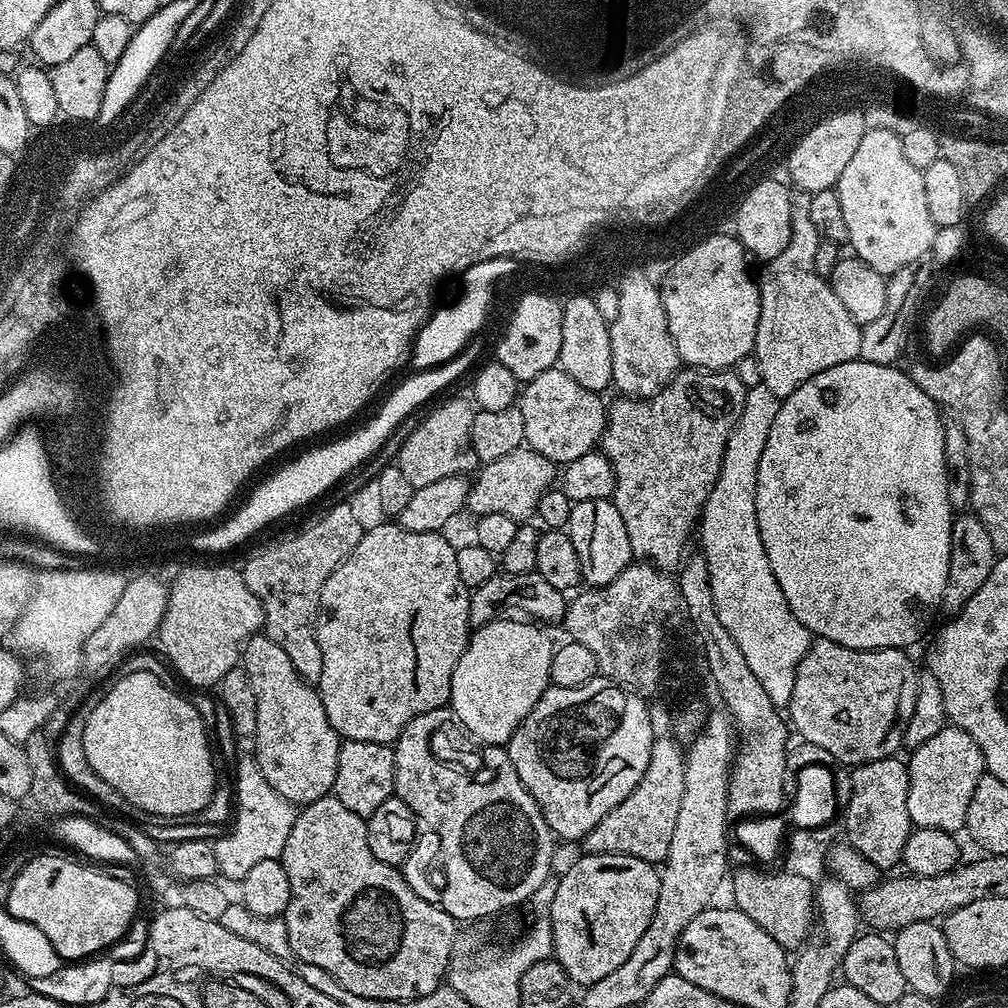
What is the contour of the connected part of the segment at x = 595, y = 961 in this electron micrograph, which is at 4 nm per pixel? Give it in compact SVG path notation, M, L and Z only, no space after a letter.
M621 852L581 857L558 879L557 893L550 903L550 921L554 958L573 985L587 986L618 970L634 954L638 938L654 918L654 906L658 906L660 874L642 858Z

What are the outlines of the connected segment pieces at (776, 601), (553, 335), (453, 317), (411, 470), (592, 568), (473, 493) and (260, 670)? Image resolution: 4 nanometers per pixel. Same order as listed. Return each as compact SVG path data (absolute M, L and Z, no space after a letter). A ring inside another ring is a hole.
M765 384L747 389L742 414L738 418L734 430L730 430L730 438L726 442L726 454L722 454L722 470L718 470L714 490L710 490L704 503L704 510L700 514L698 540L700 536L701 545L699 544L699 547L706 558L706 564L710 566L710 590L714 590L714 606L718 610L718 618L722 621L722 626L726 626L726 630L730 630L730 638L734 638L734 642L738 642L738 650L742 650L746 663L750 666L750 671L758 678L762 690L766 690L766 694L770 694L770 702L774 702L777 706L787 706L790 702L790 694L794 694L794 674L798 674L798 662L802 662L802 658L806 658L806 650L812 645L814 637L806 630L806 626L802 626L802 622L798 622L798 618L794 618L794 610L790 610L790 602L786 602L786 594L782 594L782 586L778 586L778 578L774 578L774 570L770 570L770 558L766 558L766 546L762 546L762 534L758 534L758 514L756 513L758 462L762 462L762 449L766 446L766 437L770 435L770 426L774 426L774 417L778 415L780 402L781 397L774 395Z
M528 292L516 304L504 337L496 344L495 359L517 382L527 382L538 378L546 370L557 367L562 350L562 304L558 299L544 292Z
M509 257L472 264L462 275L462 286L458 296L448 308L436 311L428 318L415 338L410 356L411 365L418 370L437 368L447 364L471 343L470 338L483 326L486 312L498 280L508 272L520 268L519 263Z
M467 399L465 400L448 400L445 404L438 405L401 442L398 463L402 474L406 474L414 490L422 486L430 486L430 482L438 482L441 478L463 476L477 471L478 461L470 442L470 426L474 408Z
M611 500L573 504L566 531L570 542L574 542L574 550L578 552L580 579L585 585L594 588L606 586L614 582L614 578L618 578L618 574L622 574L628 564L633 563L626 522L622 522L622 514L618 514L616 505Z
M521 446L510 450L510 454L502 454L502 458L487 461L475 473L466 508L476 518L486 514L506 514L506 518L524 522L537 515L542 494L546 494L557 480L558 465L555 462L530 447Z
M257 634L246 641L242 649L242 666L250 678L250 686L254 686L254 698L258 698L254 759L266 782L270 782L270 786L274 786L274 790L278 790L278 794L282 794L289 805L292 803L303 806L329 795L338 770L342 738L336 733L334 726L330 726L330 718L326 718L319 691L300 677L298 670L294 670L294 662L286 658L286 650L282 650L282 646L275 644L267 634Z

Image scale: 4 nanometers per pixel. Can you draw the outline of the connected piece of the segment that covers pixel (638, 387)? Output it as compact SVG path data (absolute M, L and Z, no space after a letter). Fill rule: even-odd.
M633 271L626 273L618 283L618 318L608 326L612 384L620 391L617 393L625 397L647 398L672 381L672 377L681 371L682 361L668 329L657 283L647 271Z

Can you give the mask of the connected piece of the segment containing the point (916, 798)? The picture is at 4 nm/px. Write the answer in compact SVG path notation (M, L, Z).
M946 726L938 730L938 734L930 738L930 742L922 742L922 746L918 746L909 756L912 757L907 757L906 760L908 765L906 810L913 825L918 828L959 833L966 822L966 810L970 806L974 786L978 786L978 778L986 774L978 742L974 742L974 738L966 734L966 730Z

